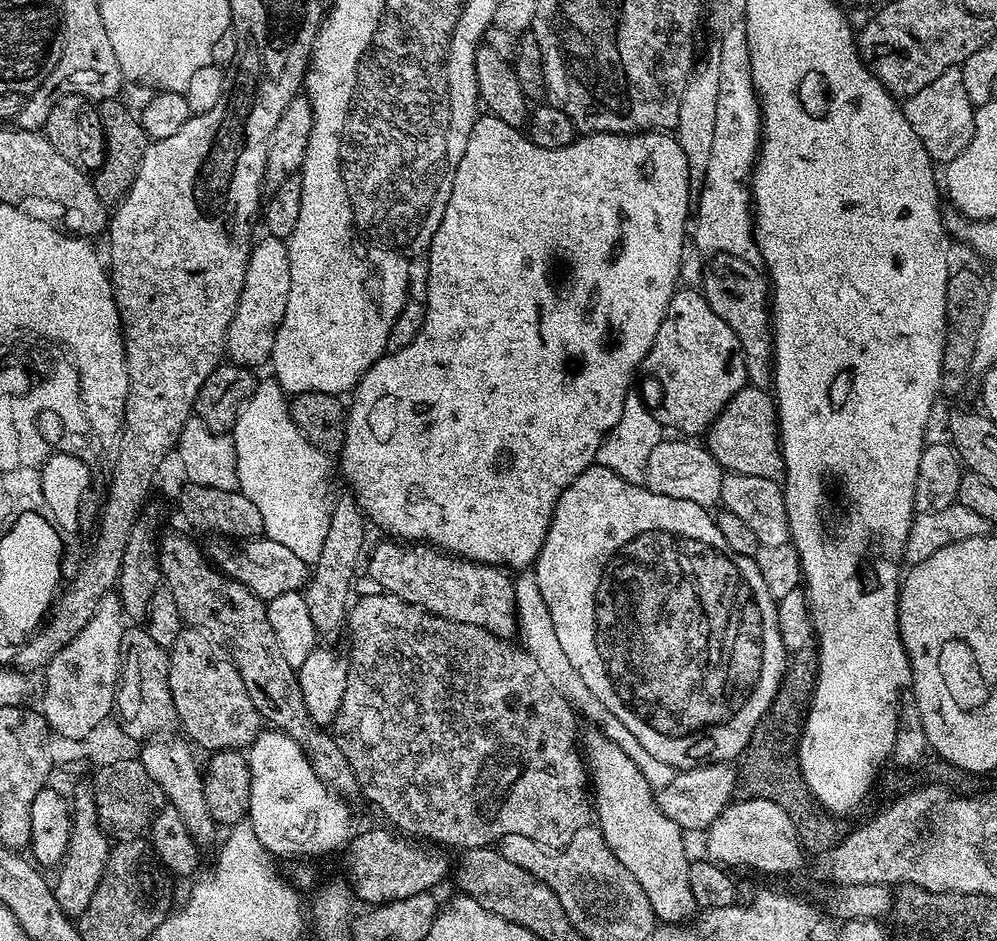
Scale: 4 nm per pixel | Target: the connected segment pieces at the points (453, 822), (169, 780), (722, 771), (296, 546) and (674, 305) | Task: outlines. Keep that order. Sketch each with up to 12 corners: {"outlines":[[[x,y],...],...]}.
{"outlines":[[[355,601],[346,753],[393,829],[567,848],[594,808],[538,662]],[[149,739],[146,774],[200,850],[217,843],[201,765],[181,741]],[[731,763],[677,771],[655,798],[685,833],[703,833],[733,803]],[[261,379],[230,429],[263,535],[315,565],[334,460]],[[699,292],[670,298],[643,367],[661,429],[707,433],[749,383]]]}

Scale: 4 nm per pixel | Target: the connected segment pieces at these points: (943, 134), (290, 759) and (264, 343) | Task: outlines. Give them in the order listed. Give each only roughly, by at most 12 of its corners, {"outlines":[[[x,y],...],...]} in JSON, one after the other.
{"outlines":[[[959,67],[902,104],[933,161],[958,158],[975,131]],[[286,733],[246,757],[269,857],[339,853],[348,808]],[[253,243],[226,356],[271,361],[290,298],[287,243]]]}

